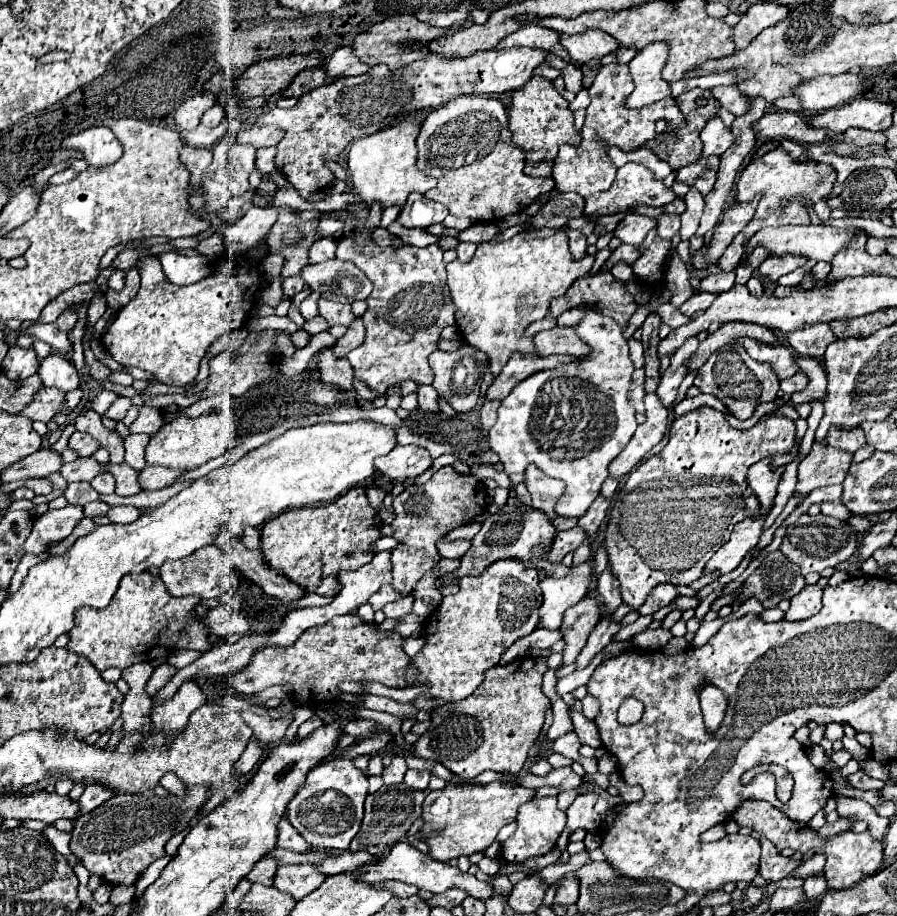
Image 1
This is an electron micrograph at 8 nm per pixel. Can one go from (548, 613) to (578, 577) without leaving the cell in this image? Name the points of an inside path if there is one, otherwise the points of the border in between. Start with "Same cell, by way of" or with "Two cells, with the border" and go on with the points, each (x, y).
Same cell, by way of (562, 598)

